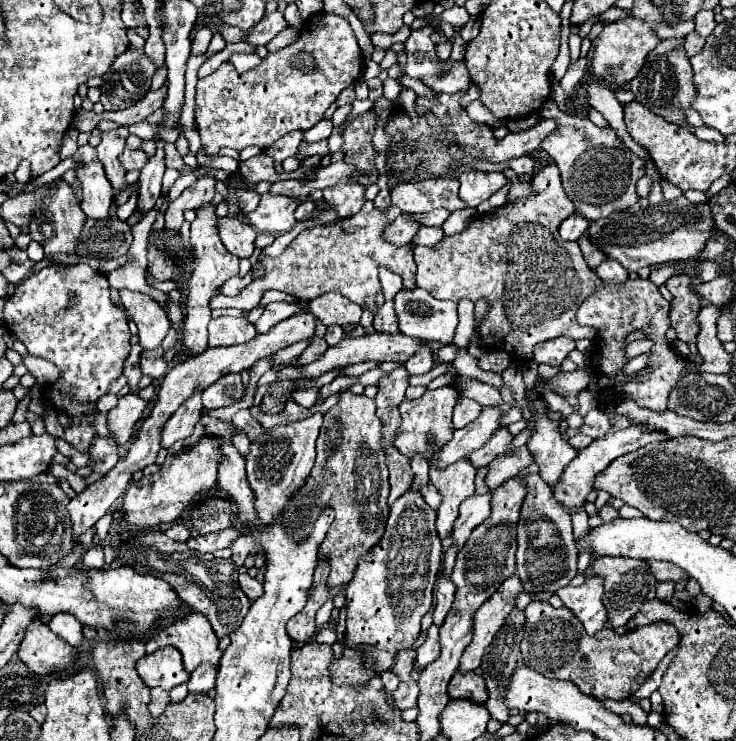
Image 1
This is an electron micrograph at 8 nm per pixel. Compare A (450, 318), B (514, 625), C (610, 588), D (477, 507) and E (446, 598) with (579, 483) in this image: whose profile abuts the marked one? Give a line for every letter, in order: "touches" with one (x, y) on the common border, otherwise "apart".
A: apart
B: apart
C: apart
D: apart
E: apart

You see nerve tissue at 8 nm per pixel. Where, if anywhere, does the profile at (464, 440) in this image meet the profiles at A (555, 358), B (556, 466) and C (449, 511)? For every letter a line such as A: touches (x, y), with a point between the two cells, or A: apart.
A: apart
B: apart
C: touches (448, 465)

